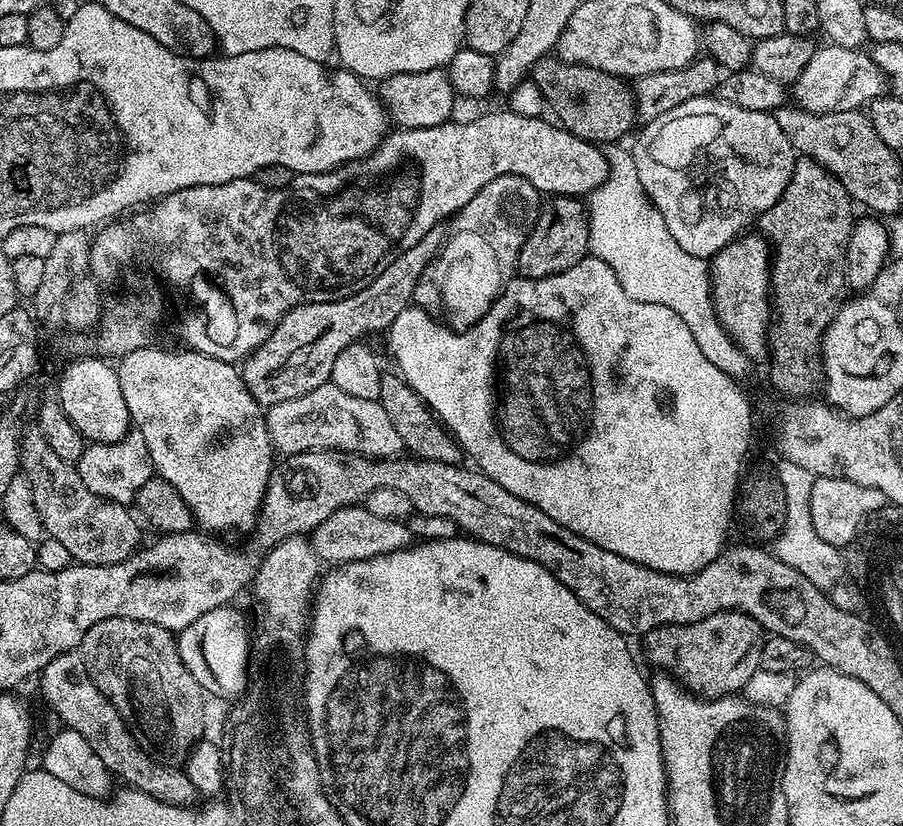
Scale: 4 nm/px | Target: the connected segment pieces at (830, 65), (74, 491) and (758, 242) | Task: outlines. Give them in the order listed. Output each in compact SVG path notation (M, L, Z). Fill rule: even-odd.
M825 43L825 48L817 47L812 53L810 62L806 62L806 70L798 74L798 78L790 85L790 96L797 105L806 112L845 112L860 110L872 103L886 88L886 77L878 70L867 51L855 48L843 48L837 44Z
M38 430L25 431L21 439L20 470L26 482L30 482L34 506L38 506L38 518L42 518L45 533L62 542L75 563L110 566L130 558L141 547L141 521L125 505L94 494L82 482L76 466L62 462Z
M741 234L710 260L712 309L730 338L750 358L763 357L768 351L768 330L773 323L770 303L772 258L770 245L763 235Z

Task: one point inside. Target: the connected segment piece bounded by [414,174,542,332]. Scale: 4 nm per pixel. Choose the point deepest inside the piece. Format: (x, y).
(480, 252)

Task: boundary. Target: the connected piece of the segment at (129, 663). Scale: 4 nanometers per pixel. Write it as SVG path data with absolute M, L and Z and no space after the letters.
M106 618L98 626L90 626L79 646L80 657L86 662L90 678L106 694L106 698L128 723L129 730L138 738L142 750L164 764L180 766L188 759L189 752L204 732L204 687L186 670L178 654L177 637L154 622L142 622L134 618Z

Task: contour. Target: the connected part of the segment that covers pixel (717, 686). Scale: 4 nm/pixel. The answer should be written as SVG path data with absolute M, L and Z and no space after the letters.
M719 612L710 614L710 618L702 618L702 622L658 626L642 637L642 644L645 658L656 667L656 670L663 670L667 675L673 676L690 692L705 698L715 698L739 693L749 682L751 675L761 669L760 659L765 639L764 629L754 618L741 612Z

